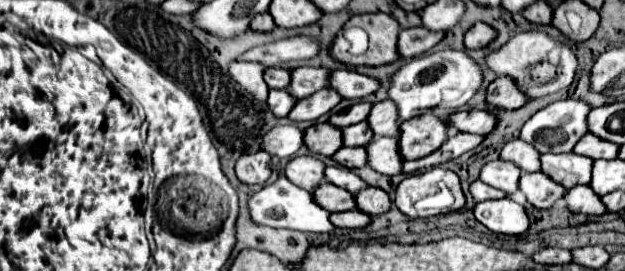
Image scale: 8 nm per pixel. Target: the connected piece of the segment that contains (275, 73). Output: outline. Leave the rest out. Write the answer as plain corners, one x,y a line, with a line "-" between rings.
270,67
264,73
264,81
270,89
288,89
290,87
290,71
282,67

